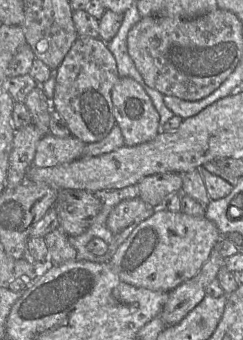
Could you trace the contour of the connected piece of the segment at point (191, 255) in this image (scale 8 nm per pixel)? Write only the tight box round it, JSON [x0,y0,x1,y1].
[110,208,221,291]

